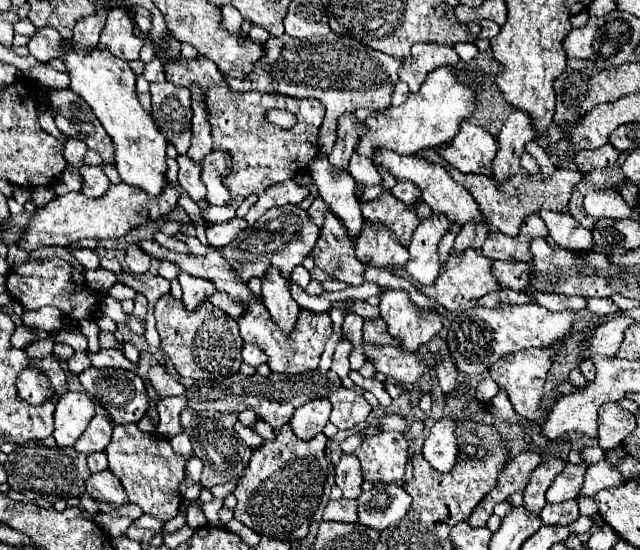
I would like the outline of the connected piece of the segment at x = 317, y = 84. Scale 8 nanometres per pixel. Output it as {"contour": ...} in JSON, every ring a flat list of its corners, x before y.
{"contour":[[334,32,310,40,298,40,288,34,280,38,270,36,264,46,266,56,254,66,254,76,246,80,226,76,230,88,236,88,236,92,260,90,292,98,320,100,326,106,326,118,320,128,320,152,324,154,330,154,334,148,336,140,332,140,332,132,336,130,336,118,340,114,354,112,358,108,382,110,390,106,390,92,398,82,398,68,402,66,398,58,376,52,350,36,338,36]]}

